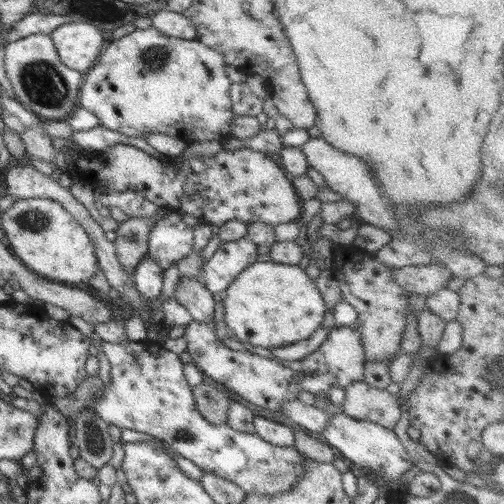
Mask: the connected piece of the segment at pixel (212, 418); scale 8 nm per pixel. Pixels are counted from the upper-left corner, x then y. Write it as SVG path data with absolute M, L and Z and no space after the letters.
M206 380L191 387L198 412L212 424L225 424L232 399L228 391Z

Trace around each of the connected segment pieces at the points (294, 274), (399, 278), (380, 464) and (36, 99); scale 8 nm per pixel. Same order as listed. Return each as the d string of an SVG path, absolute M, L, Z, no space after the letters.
M272 260L256 261L236 275L234 282L226 289L223 305L224 320L233 332L232 339L242 344L248 342L267 349L294 344L312 336L312 333L321 326L327 311L326 303L316 288L315 281L308 277L303 266L274 263Z
M408 265L393 268L394 280L406 292L428 296L446 286L450 271L442 265Z
M344 413L332 414L323 435L326 437L326 442L347 463L354 462L364 473L376 474L386 482L396 483L413 466L397 434L374 422L358 420Z
M31 34L4 46L6 75L14 96L31 112L43 120L68 120L77 108L79 89L84 74L68 68L58 56L50 35Z

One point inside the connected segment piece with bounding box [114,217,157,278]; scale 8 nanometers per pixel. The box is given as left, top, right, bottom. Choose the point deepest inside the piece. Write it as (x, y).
(132, 243)

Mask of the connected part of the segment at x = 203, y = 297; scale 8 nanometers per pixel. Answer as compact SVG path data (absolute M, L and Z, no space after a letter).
M197 277L180 278L175 290L175 299L188 309L194 321L216 324L213 293L200 283Z

